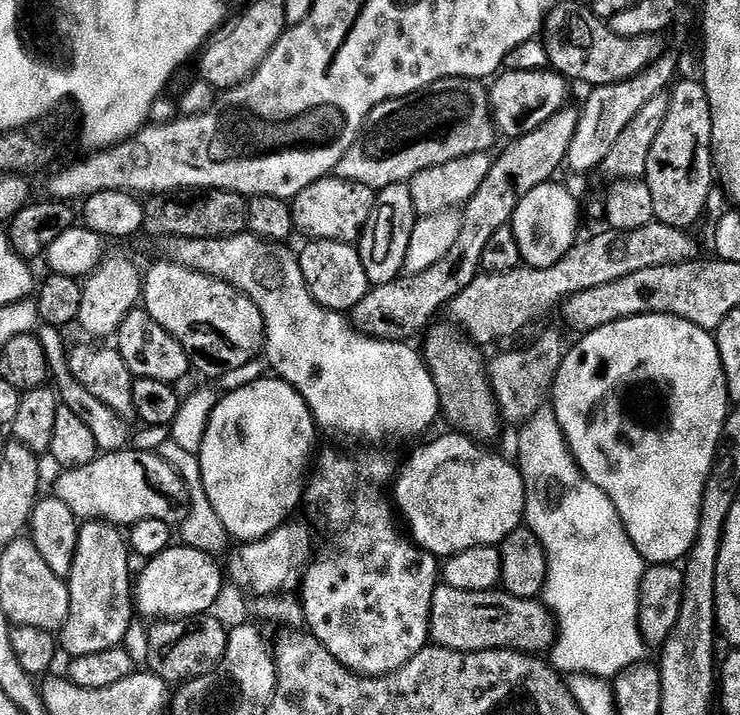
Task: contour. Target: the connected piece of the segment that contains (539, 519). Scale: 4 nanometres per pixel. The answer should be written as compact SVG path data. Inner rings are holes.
M548 406L541 407L520 430L518 467L524 475L524 515L527 527L540 539L548 555L548 580L542 599L558 625L556 643L550 649L551 663L568 674L582 672L614 678L624 668L641 663L647 657L648 645L640 632L640 583L646 561L632 544L608 495L586 479L576 465L555 411Z

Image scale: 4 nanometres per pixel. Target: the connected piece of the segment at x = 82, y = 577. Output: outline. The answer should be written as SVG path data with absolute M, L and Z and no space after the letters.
M88 520L79 527L74 566L66 582L71 602L68 604L68 616L58 632L58 642L63 653L65 650L69 656L89 656L101 653L102 650L121 647L125 643L124 638L132 624L132 612L134 616L128 556L130 557L130 538L119 527L101 520Z

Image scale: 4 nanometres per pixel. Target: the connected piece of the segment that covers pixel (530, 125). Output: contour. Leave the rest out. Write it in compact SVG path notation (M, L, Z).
M504 70L495 77L494 83L490 88L492 115L497 129L503 135L505 132L508 138L525 136L530 130L538 130L542 122L546 122L570 104L568 100L570 81L568 77L560 75L555 70L534 72Z

